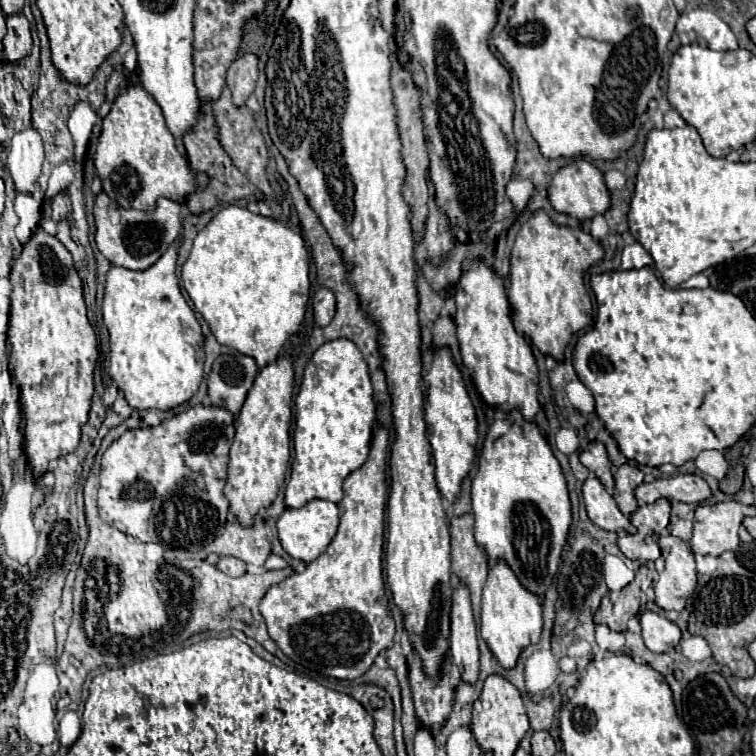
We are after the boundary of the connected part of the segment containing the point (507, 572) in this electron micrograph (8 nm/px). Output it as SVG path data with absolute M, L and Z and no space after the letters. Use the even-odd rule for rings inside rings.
M506 561L492 563L488 569L488 581L484 585L482 595L482 619L480 619L480 635L498 657L502 667L514 667L520 651L532 643L538 643L542 633L542 607L540 599L524 589L512 569L508 569Z

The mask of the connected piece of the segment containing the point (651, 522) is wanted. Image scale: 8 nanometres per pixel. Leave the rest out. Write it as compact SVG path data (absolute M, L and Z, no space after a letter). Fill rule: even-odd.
M658 499L650 505L642 505L638 507L636 513L630 515L630 523L638 529L636 535L626 535L618 539L618 547L620 551L632 559L632 561L656 561L661 556L660 547L658 547L658 535L662 529L666 529L670 522L670 501L668 499Z

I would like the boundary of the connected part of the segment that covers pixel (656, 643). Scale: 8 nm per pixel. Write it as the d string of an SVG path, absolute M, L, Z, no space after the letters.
M644 611L640 615L640 625L642 625L642 639L646 647L654 653L666 653L674 649L680 641L678 625L660 617L658 613Z

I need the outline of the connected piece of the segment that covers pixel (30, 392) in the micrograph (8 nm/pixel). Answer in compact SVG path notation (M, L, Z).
M38 227L22 245L10 271L12 283L12 319L8 331L10 373L20 387L20 405L24 411L24 453L34 467L34 473L44 473L48 463L76 449L80 429L88 421L90 399L94 393L94 365L98 359L98 339L88 323L82 297L82 279L74 267L70 251L58 237Z

